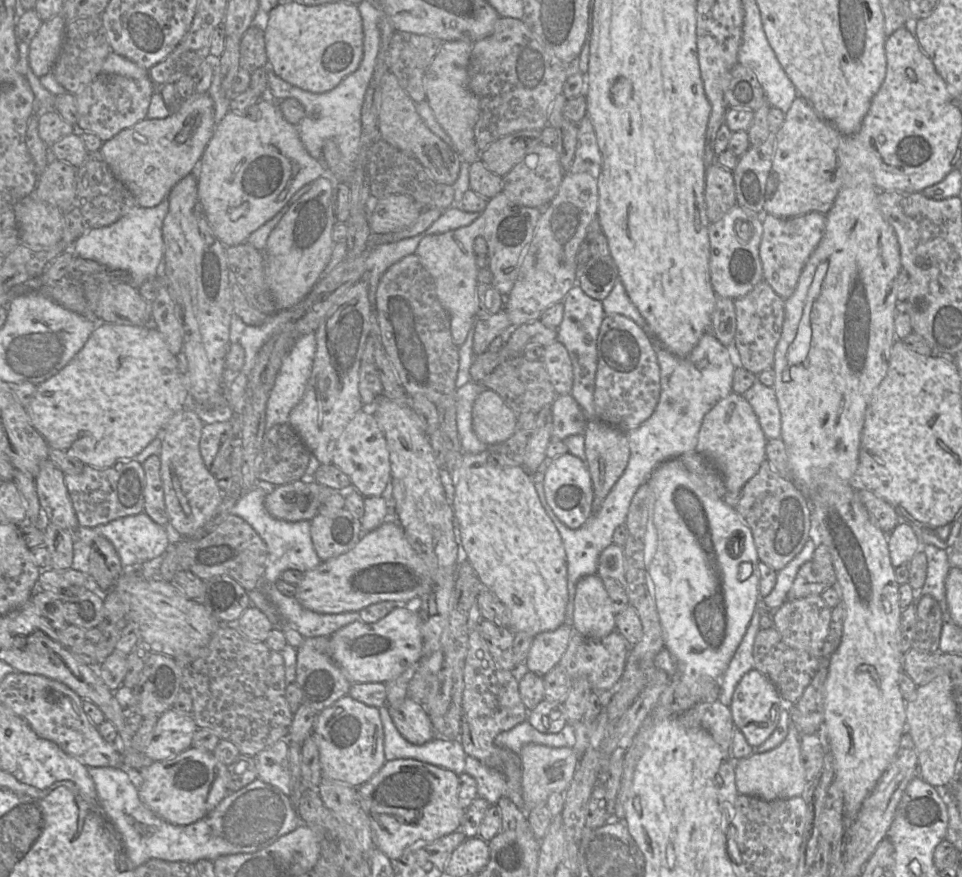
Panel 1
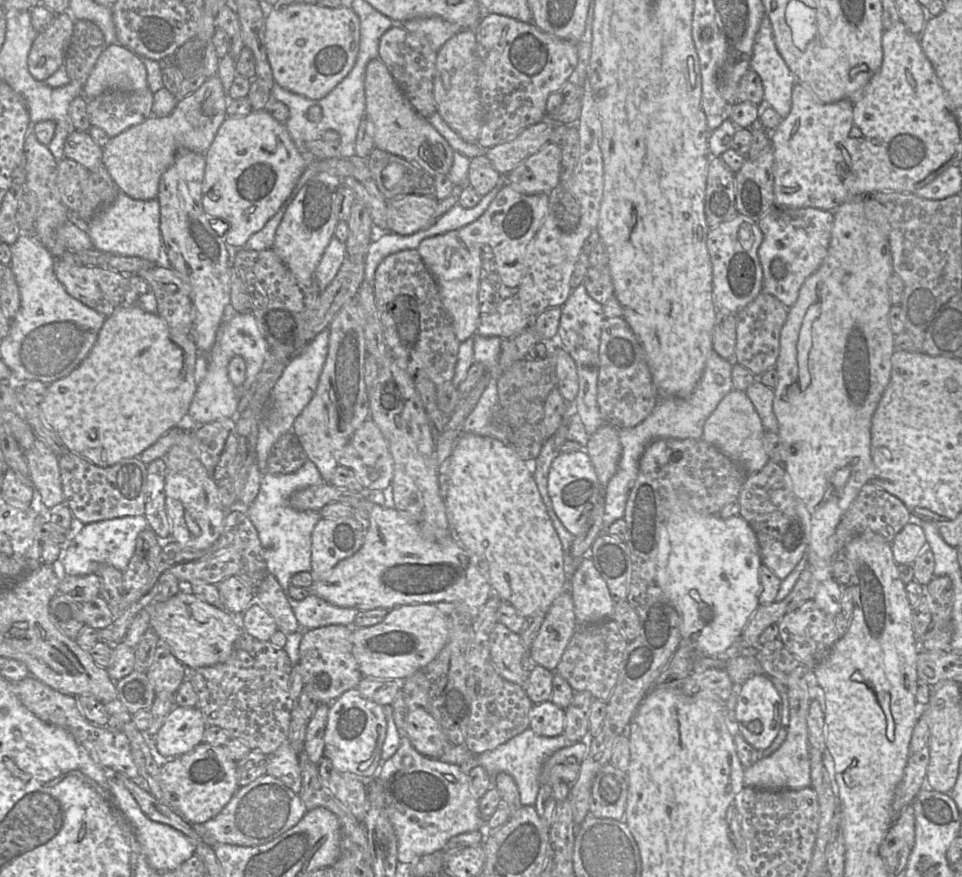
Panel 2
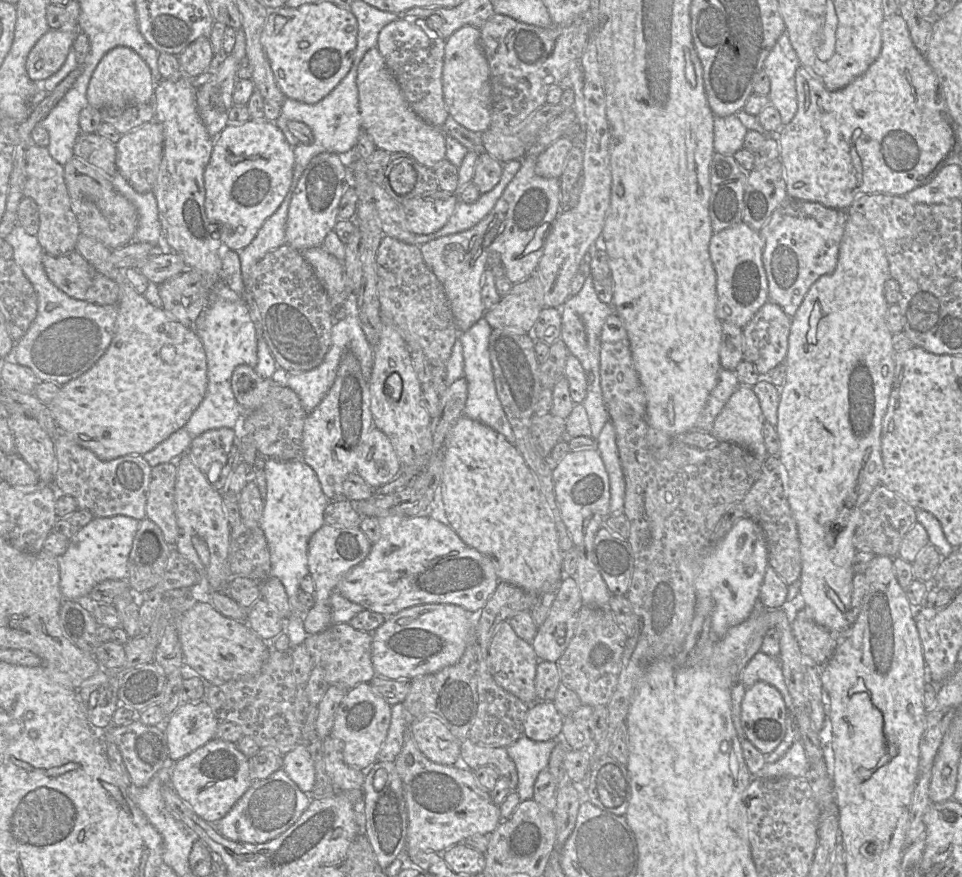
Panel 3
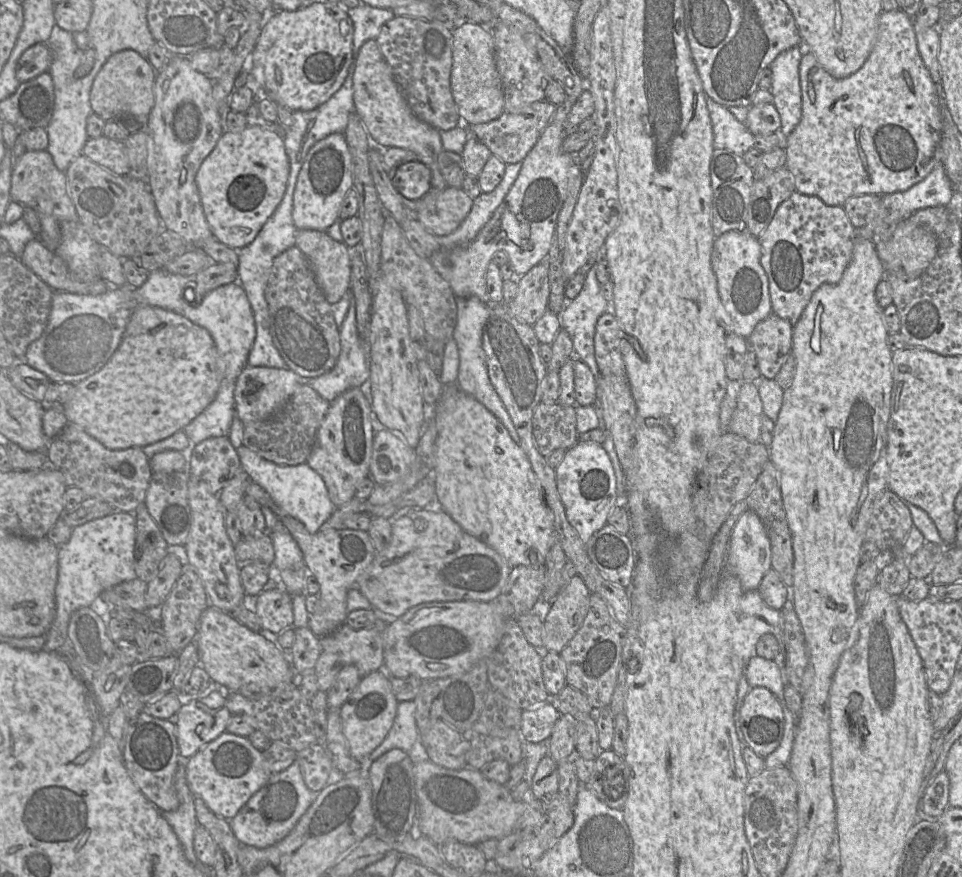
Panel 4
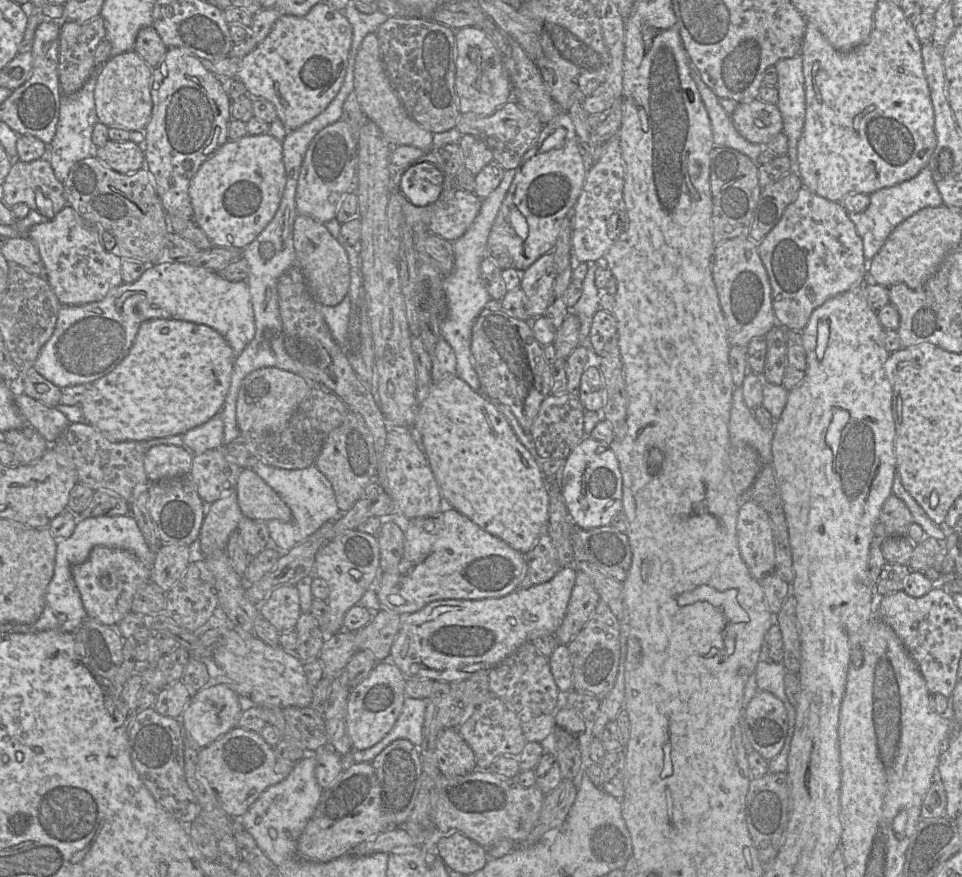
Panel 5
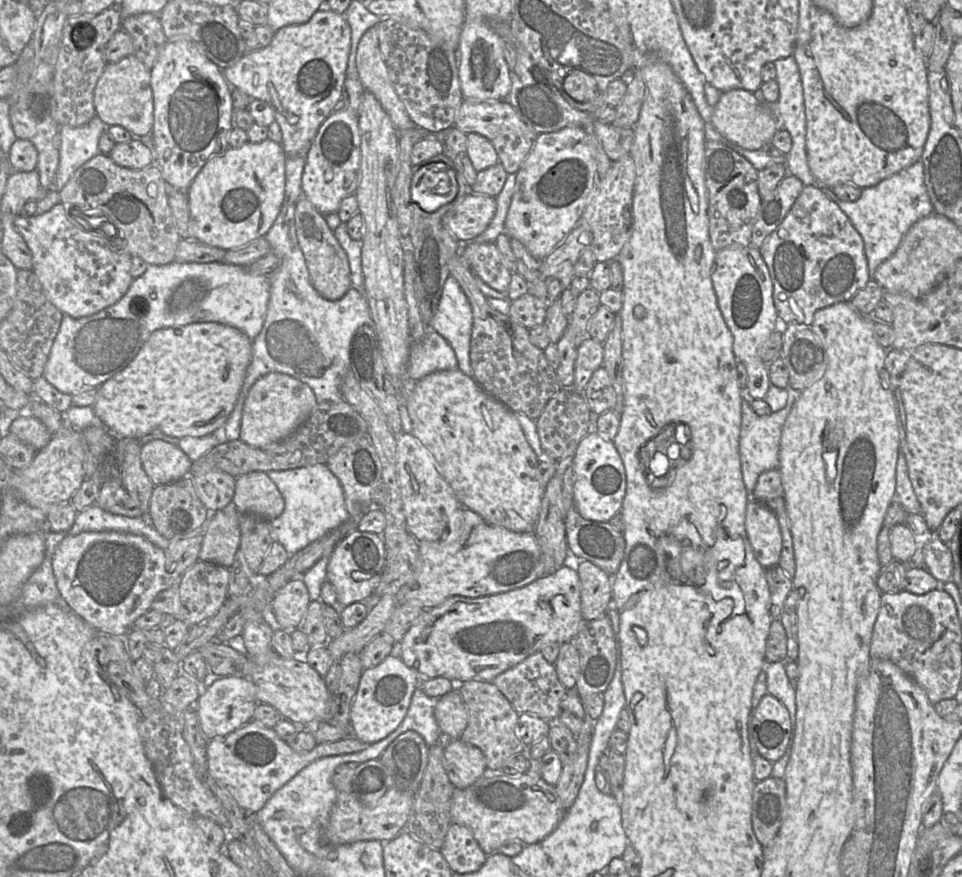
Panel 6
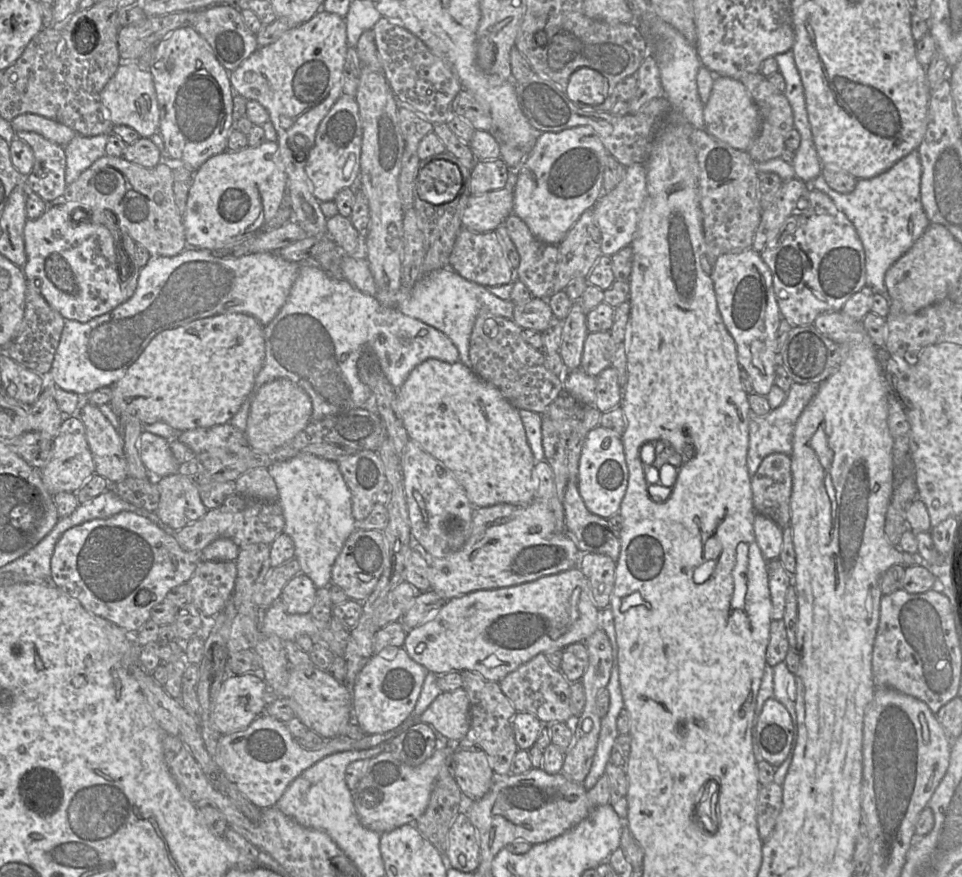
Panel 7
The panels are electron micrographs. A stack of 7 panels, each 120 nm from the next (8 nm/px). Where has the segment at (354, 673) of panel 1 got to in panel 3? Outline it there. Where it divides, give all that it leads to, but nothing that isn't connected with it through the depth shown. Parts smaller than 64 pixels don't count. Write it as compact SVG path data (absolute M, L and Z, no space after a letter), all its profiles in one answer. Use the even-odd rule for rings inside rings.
M430 603L401 610L386 616L385 622L372 633L372 663L375 676L391 680L412 680L456 664L463 655L469 635L476 630L476 615L461 606Z

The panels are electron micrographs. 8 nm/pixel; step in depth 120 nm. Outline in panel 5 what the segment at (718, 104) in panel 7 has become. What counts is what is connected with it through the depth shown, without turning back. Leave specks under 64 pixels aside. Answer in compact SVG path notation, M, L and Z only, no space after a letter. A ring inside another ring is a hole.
M758 98L738 103L731 120L738 133L753 144L766 145L783 129L782 116L777 105Z

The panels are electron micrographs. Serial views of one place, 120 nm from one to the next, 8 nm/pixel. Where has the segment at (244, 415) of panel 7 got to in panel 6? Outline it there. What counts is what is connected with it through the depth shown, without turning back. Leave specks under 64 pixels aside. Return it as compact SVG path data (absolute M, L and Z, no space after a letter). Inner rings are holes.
M287 155L284 199L276 220L264 235L280 264L268 275L270 298L265 321L260 333L252 341L252 357L238 400L222 426L222 437L228 441L240 437L243 405L250 388L270 372L288 374L307 384L313 390L317 403L345 401L341 384L350 371L351 338L362 325L373 326L362 290L351 286L343 297L332 301L323 298L311 283L295 230L295 210L302 196L301 179L305 159L306 155ZM428 329L422 341L412 343L406 375L419 381L437 371L456 370L458 361L451 345L434 330Z

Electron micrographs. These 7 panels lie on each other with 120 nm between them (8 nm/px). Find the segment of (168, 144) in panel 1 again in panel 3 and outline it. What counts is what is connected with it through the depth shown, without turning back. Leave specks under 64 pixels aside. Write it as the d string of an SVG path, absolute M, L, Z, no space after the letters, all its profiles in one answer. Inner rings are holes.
M232 54L225 55L218 73L197 90L198 114L212 138L216 138L229 123L239 66L240 61ZM156 120L121 135L116 143L118 174L138 193L153 191L163 148L163 128Z

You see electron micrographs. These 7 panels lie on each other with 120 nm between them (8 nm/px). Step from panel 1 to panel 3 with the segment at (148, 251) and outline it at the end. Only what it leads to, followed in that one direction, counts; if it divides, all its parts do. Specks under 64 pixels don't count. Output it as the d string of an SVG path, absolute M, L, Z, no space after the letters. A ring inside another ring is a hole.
M118 173L109 178L114 188L137 209L139 221L132 242L146 242L153 246L160 246L162 243L162 226L153 192L136 192L125 178Z

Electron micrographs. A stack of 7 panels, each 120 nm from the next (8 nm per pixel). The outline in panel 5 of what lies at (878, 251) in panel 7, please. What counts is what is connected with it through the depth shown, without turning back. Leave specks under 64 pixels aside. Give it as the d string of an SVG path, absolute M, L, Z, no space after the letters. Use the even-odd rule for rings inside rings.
M928 166L922 168L913 178L891 187L879 189L869 195L869 206L862 212L848 212L849 219L855 225L863 242L863 254L868 263L884 245L890 233L905 219L926 207L938 207L943 204L939 190Z

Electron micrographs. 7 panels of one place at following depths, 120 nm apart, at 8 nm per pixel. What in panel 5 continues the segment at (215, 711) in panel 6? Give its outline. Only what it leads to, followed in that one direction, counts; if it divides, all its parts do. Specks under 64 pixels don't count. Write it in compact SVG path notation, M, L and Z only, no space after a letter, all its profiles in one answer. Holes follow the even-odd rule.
M217 684L198 690L191 697L179 720L184 729L184 735L193 739L199 747L204 748L231 729L238 727L242 711L237 693L226 684Z

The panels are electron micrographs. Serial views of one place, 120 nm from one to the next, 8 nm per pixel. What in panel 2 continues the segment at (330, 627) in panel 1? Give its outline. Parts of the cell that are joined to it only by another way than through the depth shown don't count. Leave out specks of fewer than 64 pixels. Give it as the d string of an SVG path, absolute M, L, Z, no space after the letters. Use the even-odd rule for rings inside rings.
M312 593L301 601L286 599L300 629L304 631L330 625L353 627L355 617L359 612L357 609L332 605Z

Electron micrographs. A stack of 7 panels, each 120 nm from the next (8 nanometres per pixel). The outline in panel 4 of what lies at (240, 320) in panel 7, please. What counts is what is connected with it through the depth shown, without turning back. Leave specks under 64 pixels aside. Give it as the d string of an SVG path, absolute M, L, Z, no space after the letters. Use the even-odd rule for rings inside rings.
M138 306L133 311L127 323L118 349L106 365L95 374L75 384L71 398L63 404L64 414L69 423L78 425L86 433L110 450L122 450L132 447L143 448L144 446L168 438L177 431L182 430L194 418L196 418L214 400L221 378L222 362L218 356L214 340L205 328L194 324L182 315L160 307Z

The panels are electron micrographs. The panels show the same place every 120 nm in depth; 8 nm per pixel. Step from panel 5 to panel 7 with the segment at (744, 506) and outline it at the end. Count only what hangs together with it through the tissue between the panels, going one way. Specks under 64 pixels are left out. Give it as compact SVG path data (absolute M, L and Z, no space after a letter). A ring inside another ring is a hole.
M756 513L753 530L763 558L767 562L779 559L783 545L783 529L770 518Z

